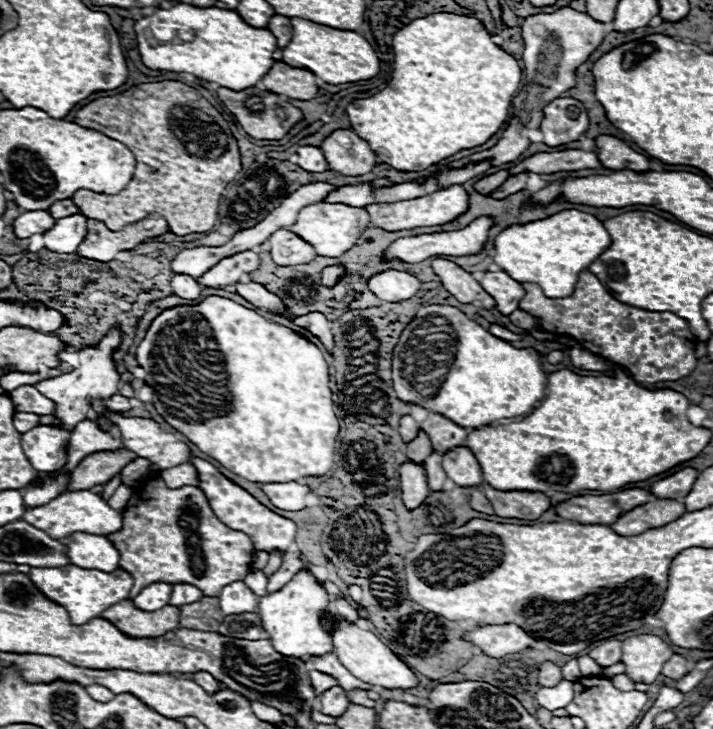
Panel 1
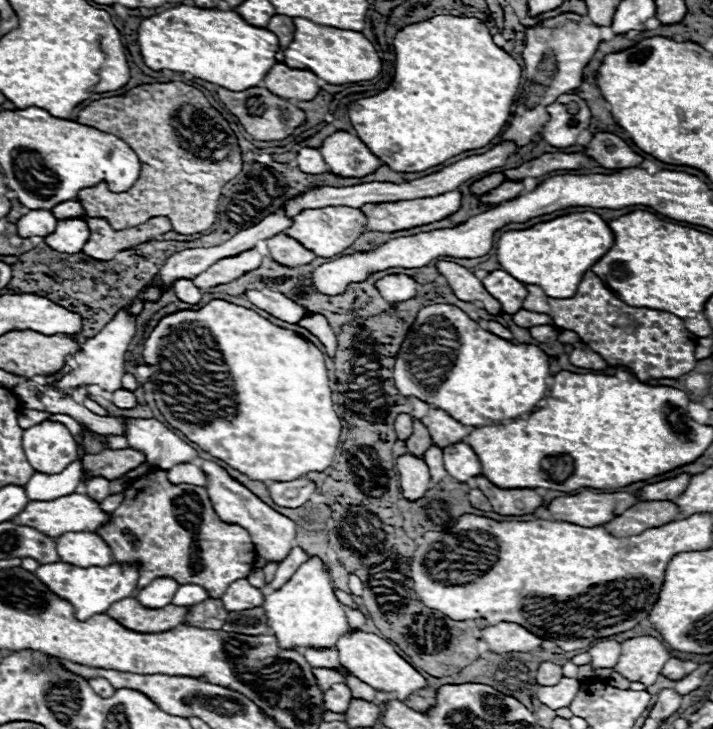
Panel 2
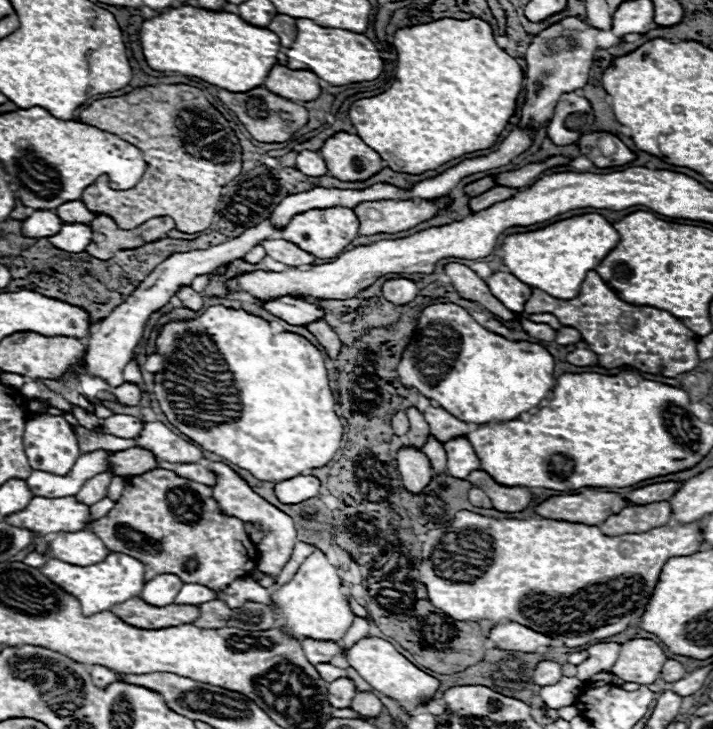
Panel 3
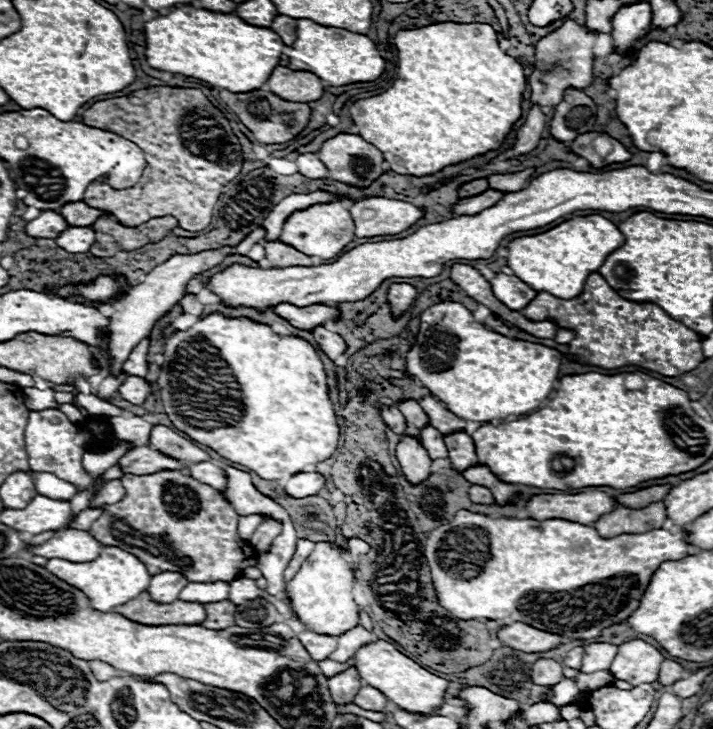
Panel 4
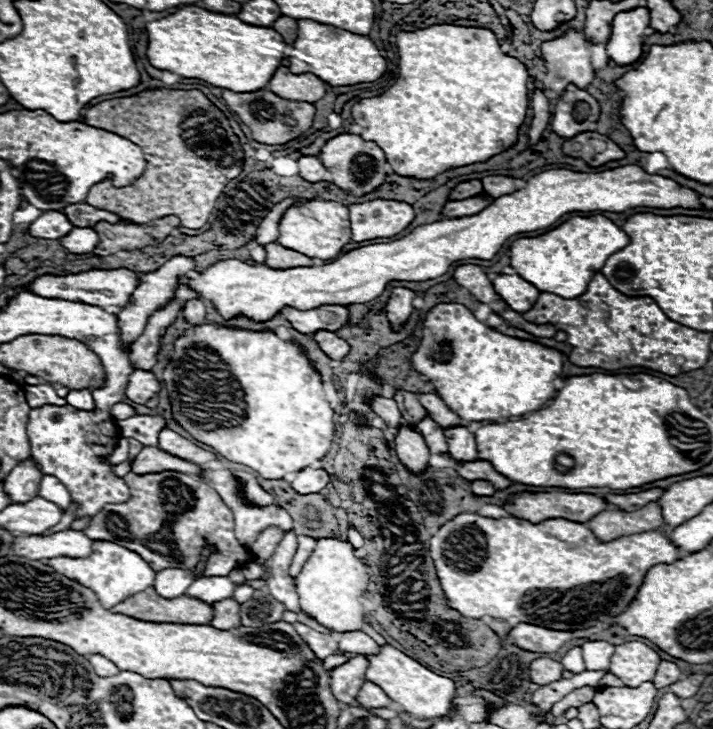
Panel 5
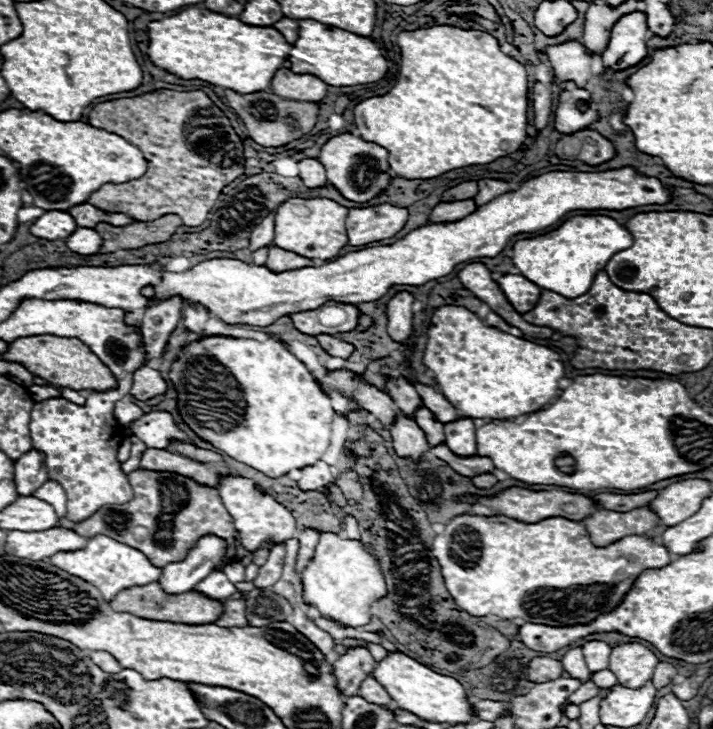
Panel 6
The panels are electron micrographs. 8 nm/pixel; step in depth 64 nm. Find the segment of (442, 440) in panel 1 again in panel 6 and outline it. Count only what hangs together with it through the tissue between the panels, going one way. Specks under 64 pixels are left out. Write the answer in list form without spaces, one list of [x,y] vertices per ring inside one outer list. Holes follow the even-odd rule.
[[[416,384],[416,392],[420,394],[420,400],[422,404],[434,414],[434,418],[442,424],[448,424],[448,422],[454,422],[458,420],[460,412],[434,388],[430,386],[424,386],[424,384]]]

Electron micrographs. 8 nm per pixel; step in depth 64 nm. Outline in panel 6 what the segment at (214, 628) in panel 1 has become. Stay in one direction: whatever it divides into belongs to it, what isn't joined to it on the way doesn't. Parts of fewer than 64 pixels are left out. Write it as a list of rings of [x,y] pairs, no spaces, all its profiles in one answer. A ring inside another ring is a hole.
[[[224,600],[222,602],[222,614],[220,618],[214,622],[222,628],[236,628],[236,626],[244,626],[246,618],[244,618],[244,600]]]

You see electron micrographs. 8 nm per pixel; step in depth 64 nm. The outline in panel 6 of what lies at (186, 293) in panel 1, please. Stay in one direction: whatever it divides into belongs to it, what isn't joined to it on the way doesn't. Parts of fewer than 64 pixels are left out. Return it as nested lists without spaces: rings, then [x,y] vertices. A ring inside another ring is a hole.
[[[188,304],[188,306],[182,310],[182,320],[184,320],[186,328],[192,330],[192,332],[198,332],[198,334],[204,332],[204,324],[206,324],[208,316],[210,316],[208,310],[202,308],[200,304]]]

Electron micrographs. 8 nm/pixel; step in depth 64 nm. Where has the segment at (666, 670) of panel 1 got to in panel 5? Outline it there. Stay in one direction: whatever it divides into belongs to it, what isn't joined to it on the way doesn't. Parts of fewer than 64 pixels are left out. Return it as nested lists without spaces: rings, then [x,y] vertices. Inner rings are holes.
[[[662,660],[660,666],[658,666],[658,672],[654,676],[654,686],[656,688],[662,688],[662,686],[670,686],[674,684],[678,678],[680,678],[680,668],[674,664],[674,662],[668,662],[668,660]]]

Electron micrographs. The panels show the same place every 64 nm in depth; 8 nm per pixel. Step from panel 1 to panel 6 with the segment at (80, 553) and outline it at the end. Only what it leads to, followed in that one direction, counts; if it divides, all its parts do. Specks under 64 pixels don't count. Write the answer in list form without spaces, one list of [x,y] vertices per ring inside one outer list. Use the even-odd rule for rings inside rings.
[[[50,528],[44,532],[8,532],[6,536],[6,554],[44,560],[56,552],[74,552],[86,548],[88,538],[82,538],[74,530]]]

